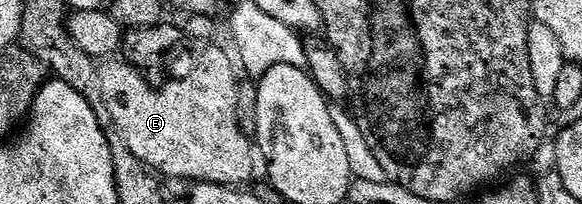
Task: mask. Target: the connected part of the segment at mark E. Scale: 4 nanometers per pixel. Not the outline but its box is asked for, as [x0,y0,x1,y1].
[99,50,257,188]

